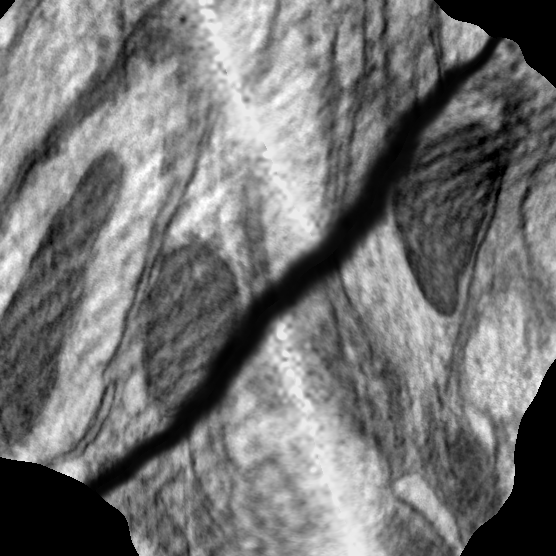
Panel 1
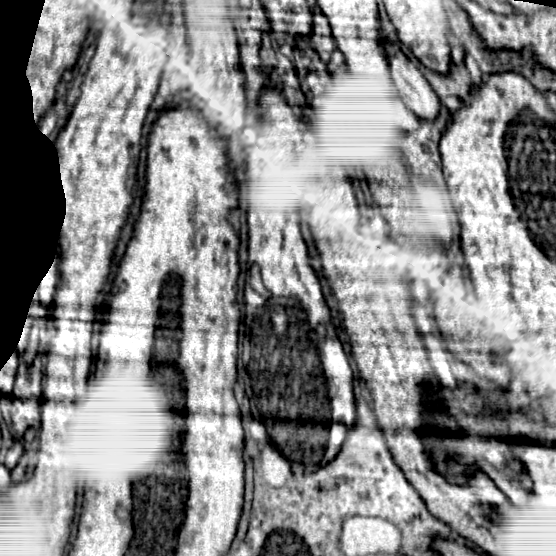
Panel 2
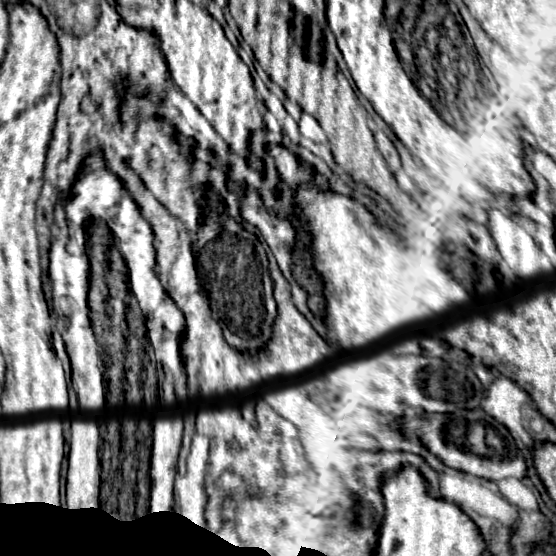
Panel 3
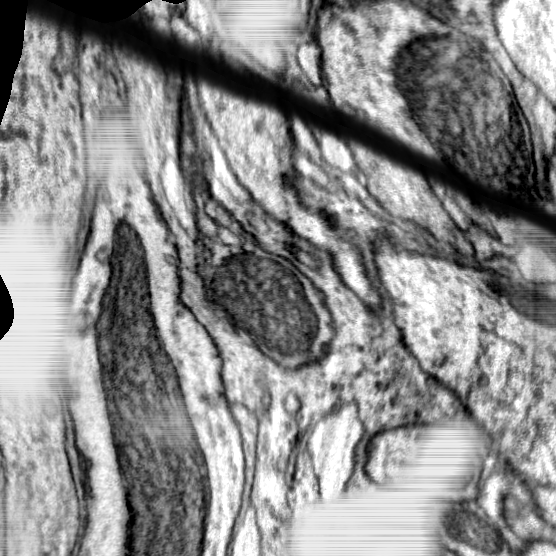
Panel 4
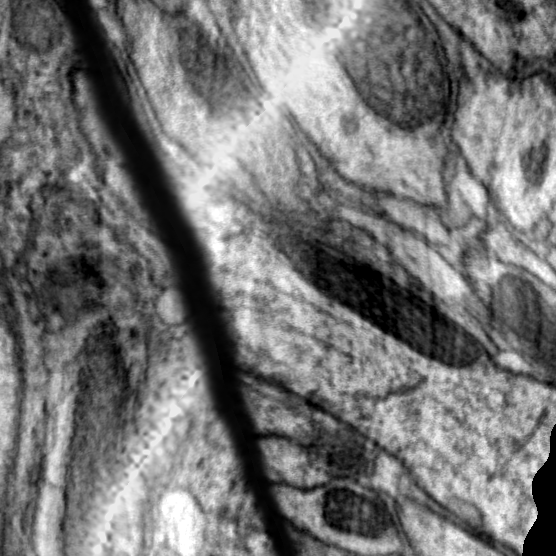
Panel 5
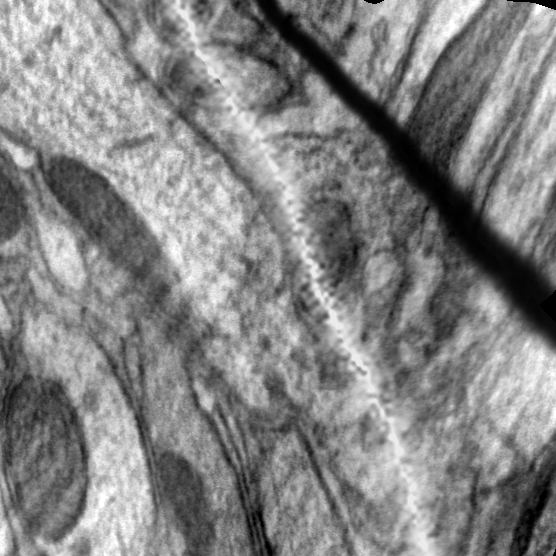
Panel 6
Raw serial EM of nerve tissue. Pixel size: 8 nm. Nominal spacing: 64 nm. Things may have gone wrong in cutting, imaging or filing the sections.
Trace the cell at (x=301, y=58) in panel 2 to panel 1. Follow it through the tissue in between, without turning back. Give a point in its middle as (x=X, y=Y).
(x=349, y=49)

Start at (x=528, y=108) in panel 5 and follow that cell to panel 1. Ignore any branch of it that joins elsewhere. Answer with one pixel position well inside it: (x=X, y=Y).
(x=507, y=381)

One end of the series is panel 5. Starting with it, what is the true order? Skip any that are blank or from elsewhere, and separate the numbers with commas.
5, 6, 3, 4, 1, 2

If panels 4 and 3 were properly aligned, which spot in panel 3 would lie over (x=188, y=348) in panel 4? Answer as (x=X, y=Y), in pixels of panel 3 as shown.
(x=169, y=336)

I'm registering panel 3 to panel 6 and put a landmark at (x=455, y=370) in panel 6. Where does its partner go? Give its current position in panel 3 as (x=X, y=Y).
(x=72, y=211)

